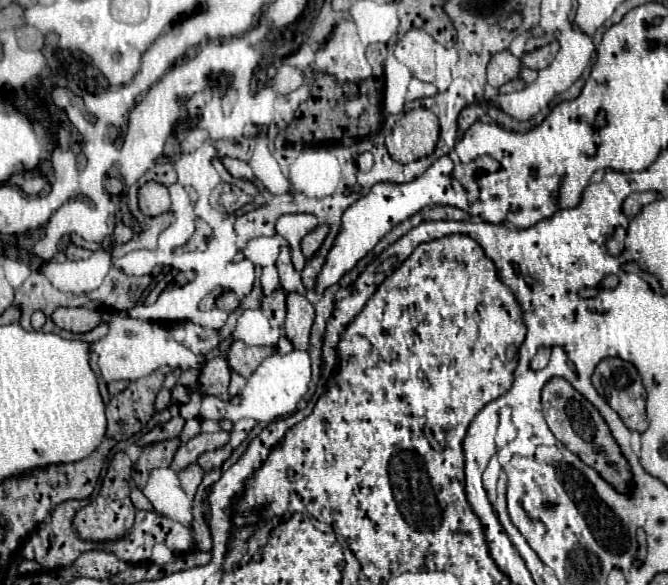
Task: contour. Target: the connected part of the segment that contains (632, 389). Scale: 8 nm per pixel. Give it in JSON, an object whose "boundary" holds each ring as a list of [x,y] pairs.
{"boundary":[[[607,357],[603,359],[595,373],[593,373],[593,385],[597,389],[597,393],[601,397],[605,397],[605,401],[611,405],[613,411],[617,411],[617,415],[621,417],[621,421],[631,429],[631,431],[639,431],[643,433],[649,423],[647,423],[647,415],[645,415],[645,389],[641,383],[641,377],[637,373],[637,369],[633,367],[633,363],[623,361],[619,357]]]}

